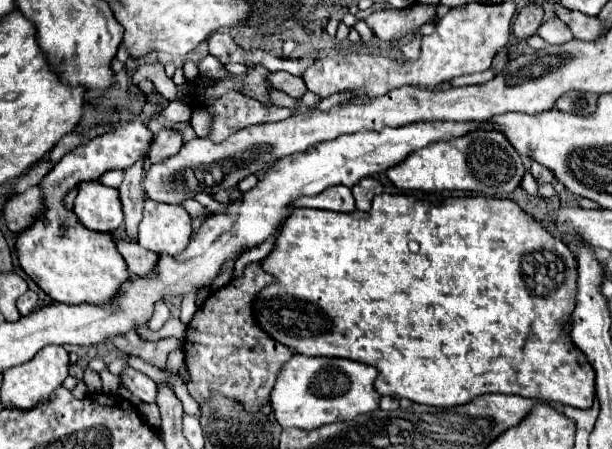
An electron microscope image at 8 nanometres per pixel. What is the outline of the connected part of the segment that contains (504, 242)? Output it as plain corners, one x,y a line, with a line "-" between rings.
379,194
373,198
369,212
331,212
315,208
297,208
283,224
275,250
261,262
263,270
277,278
277,286
269,286
257,294
255,318
261,328
277,342
305,356
335,356
371,364
379,370
375,390
381,396
409,398
417,404
435,408
451,408
467,404
483,394
519,394
525,398
549,400
573,408
591,408
595,400
595,372
581,348
575,346
567,328
567,320
575,310
577,296
577,258
569,246
549,234
539,220
529,216
513,200
485,196
449,196
437,200
421,200
411,194

